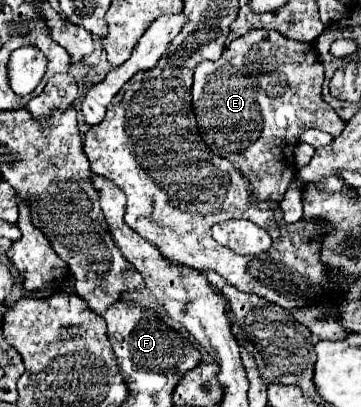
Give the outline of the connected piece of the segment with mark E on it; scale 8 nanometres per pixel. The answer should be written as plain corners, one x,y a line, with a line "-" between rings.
260,28
232,40
216,62
200,62
194,70
192,110
196,114
198,132
212,152
236,164
248,180
254,200
282,200
288,184
296,176
290,150
298,144
298,136
304,128
324,130
332,136
338,136
344,130
344,120
322,98
322,64
320,60
312,62
308,54
314,54
316,58
314,42
288,40
276,30

